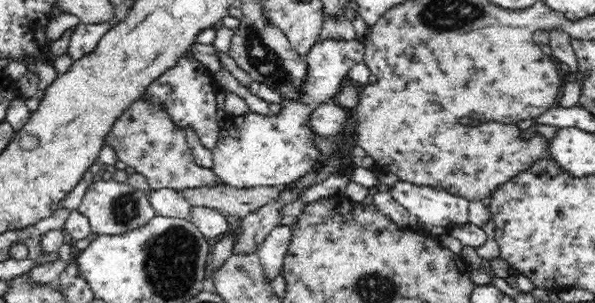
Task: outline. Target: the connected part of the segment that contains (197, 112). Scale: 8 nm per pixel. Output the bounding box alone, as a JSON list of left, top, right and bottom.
[142,53,221,151]

